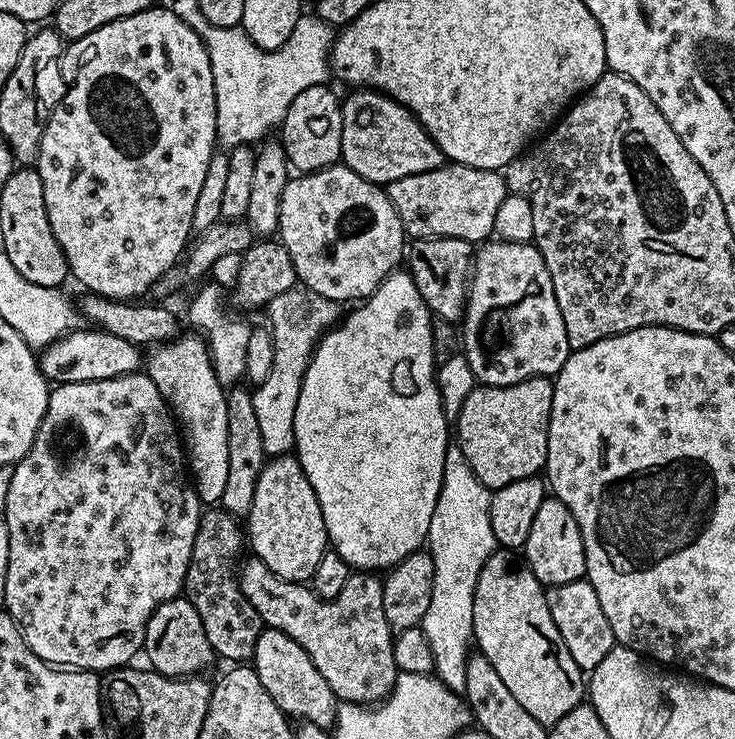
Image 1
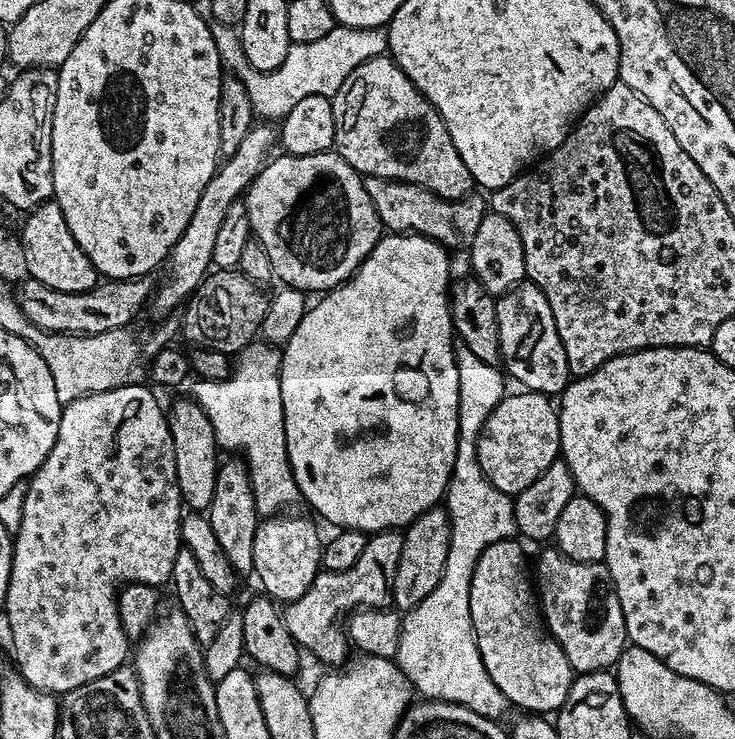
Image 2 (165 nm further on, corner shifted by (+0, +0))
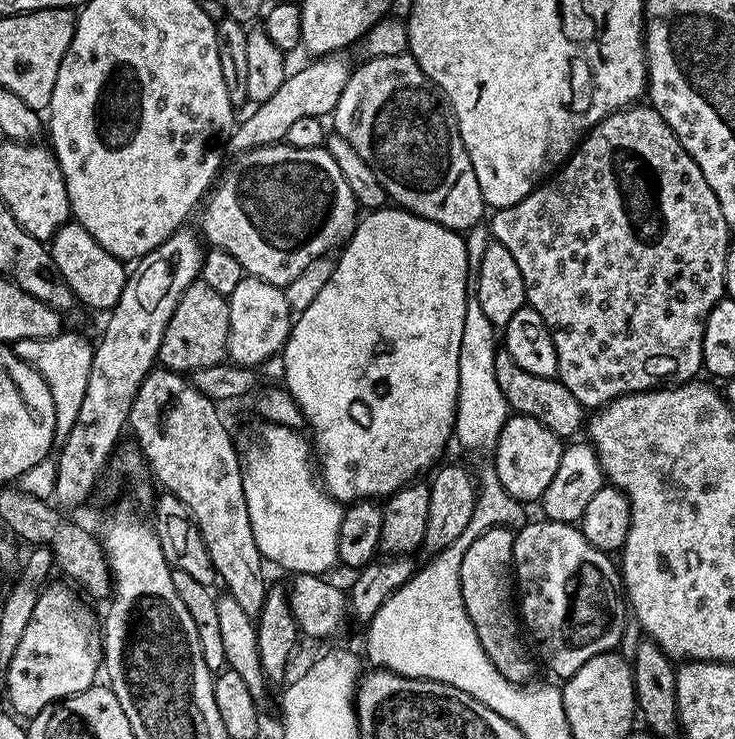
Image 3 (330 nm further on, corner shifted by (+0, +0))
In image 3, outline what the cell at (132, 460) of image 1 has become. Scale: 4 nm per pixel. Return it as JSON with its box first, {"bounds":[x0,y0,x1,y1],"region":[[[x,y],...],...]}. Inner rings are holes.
{"bounds":[4,583,102,718],"region":[[[67,583],[52,584],[39,593],[37,605],[30,617],[30,622],[23,631],[22,640],[14,651],[6,673],[8,678],[4,684],[8,687],[8,700],[12,703],[11,711],[20,718],[37,716],[43,708],[52,708],[57,702],[68,696],[78,694],[82,690],[93,687],[97,683],[96,671],[102,668],[102,640],[94,629],[88,625],[88,612],[80,605],[80,600],[71,592],[73,589]]]}

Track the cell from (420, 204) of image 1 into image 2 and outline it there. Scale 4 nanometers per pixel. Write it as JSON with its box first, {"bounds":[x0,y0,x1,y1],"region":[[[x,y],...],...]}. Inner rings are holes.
{"bounds":[363,176,486,250],"region":[[[377,176],[363,177],[366,194],[370,194],[370,202],[374,202],[374,210],[378,214],[381,225],[392,234],[415,234],[436,240],[449,250],[467,249],[474,242],[474,234],[478,234],[478,226],[482,226],[482,218],[486,215],[486,200],[482,195],[469,194],[462,200],[443,200],[430,190],[417,184],[407,184],[401,180],[387,180]]]}

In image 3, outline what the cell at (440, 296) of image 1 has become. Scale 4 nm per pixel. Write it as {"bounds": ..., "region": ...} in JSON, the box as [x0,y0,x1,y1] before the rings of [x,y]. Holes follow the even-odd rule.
{"bounds":[494,350,586,438],"region":[[[507,350],[497,351],[494,358],[494,374],[498,377],[498,386],[506,398],[509,409],[513,413],[530,418],[538,418],[554,434],[561,438],[572,436],[583,429],[586,424],[586,409],[566,390],[566,386],[558,378],[535,376],[518,366]]]}

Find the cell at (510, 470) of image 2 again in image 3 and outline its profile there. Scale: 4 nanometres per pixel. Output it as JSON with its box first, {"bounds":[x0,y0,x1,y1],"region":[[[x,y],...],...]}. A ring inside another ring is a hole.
{"bounds":[496,415,565,502],"region":[[[509,415],[502,426],[502,434],[496,443],[496,469],[502,486],[515,500],[521,502],[539,501],[540,495],[550,486],[554,473],[558,471],[558,462],[562,462],[565,445],[561,437],[554,434],[538,418]]]}

